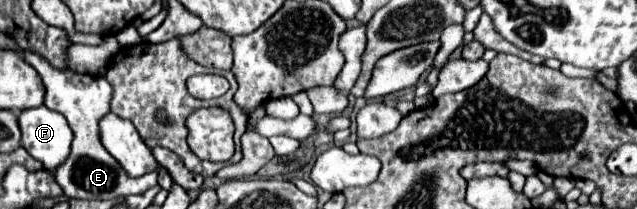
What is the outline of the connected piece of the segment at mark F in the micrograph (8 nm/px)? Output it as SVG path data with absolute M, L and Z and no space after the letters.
M46 106L20 114L22 146L40 160L46 170L56 170L70 154L72 130L64 116L50 112Z

